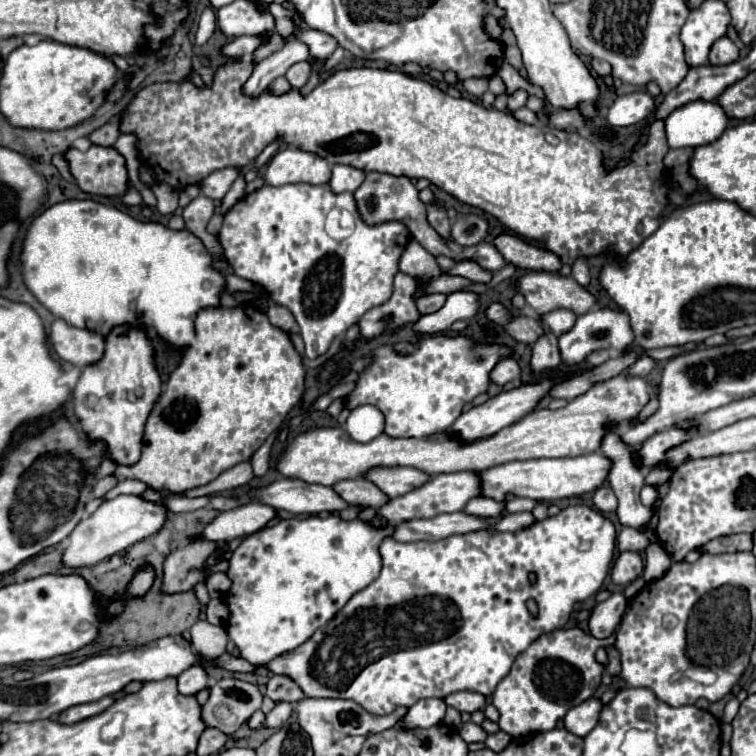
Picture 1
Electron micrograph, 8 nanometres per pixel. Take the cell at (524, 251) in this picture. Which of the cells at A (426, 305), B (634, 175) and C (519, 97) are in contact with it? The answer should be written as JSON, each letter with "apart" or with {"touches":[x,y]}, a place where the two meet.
{"A":"apart","B":{"touches":[555,254]},"C":"apart"}

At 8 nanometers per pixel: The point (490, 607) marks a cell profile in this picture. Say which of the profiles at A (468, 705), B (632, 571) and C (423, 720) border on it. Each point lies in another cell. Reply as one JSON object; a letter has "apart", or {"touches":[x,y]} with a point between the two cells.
{"A":{"touches":[467,691]},"B":{"touches":[609,569]},"C":{"touches":[425,698]}}

